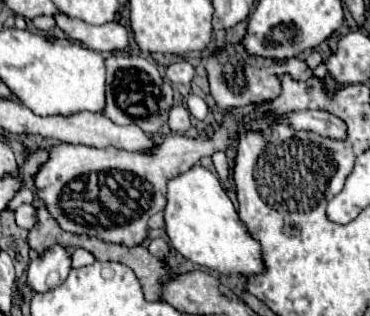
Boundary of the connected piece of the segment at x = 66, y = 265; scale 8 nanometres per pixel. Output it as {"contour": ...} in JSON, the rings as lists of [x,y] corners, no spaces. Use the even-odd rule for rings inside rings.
{"contour":[[[62,246],[48,248],[28,266],[28,284],[34,292],[54,290],[70,272],[70,256]]]}

